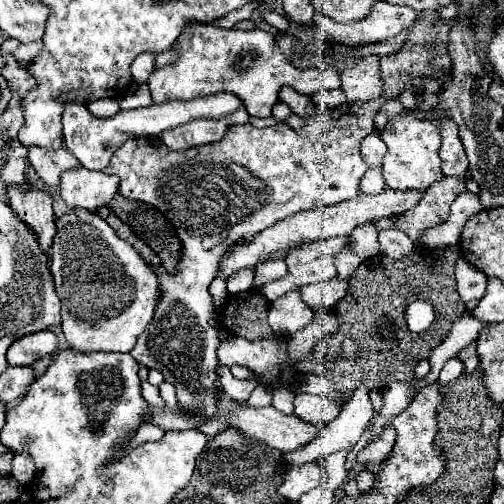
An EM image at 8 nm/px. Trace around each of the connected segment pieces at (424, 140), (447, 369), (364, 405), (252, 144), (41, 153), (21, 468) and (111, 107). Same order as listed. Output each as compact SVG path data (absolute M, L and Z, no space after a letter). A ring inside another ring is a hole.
M421 108L409 114L393 116L387 128L381 132L381 138L387 144L387 154L383 158L383 176L387 186L399 190L427 189L432 183L445 178L439 158L439 126L431 120L425 120Z
M456 356L449 359L439 374L438 381L441 384L456 379L464 370L464 364Z
M361 384L361 386L355 390L353 398L343 406L339 418L335 418L335 420L333 420L317 438L313 438L307 446L289 452L289 454L287 454L287 460L293 462L295 466L301 466L301 464L305 464L305 462L313 462L313 460L319 460L319 458L327 458L329 454L335 454L335 452L341 452L341 450L345 450L345 452L353 450L353 446L359 442L361 434L367 430L367 426L369 426L369 422L373 420L373 416L375 416L375 412L373 412L373 404L371 404L371 400L369 400L369 390L367 390L364 384Z
M405 42L399 52L381 58L383 94L381 98L371 102L343 104L339 108L319 112L307 100L307 96L299 96L291 87L282 86L278 99L293 108L293 112L297 116L303 116L307 122L305 128L301 128L299 132L289 128L287 124L275 124L271 128L255 128L251 124L245 124L231 128L221 142L177 152L163 146L159 138L129 138L111 156L111 162L107 164L105 172L121 178L119 192L131 200L141 200L159 208L167 218L171 218L171 222L177 228L177 236L183 244L183 256L177 274L159 276L163 298L159 298L155 318L149 322L147 330L137 338L131 356L147 368L155 366L165 376L165 380L177 388L177 400L181 408L189 410L189 414L195 414L195 410L199 410L203 418L213 420L215 390L221 390L217 376L219 368L217 348L221 340L219 328L211 324L211 320L217 318L217 310L211 306L211 294L207 294L209 284L213 282L219 270L219 258L223 258L227 248L231 248L241 238L253 236L291 214L313 210L319 206L331 206L359 196L359 178L363 178L365 170L369 168L361 156L361 142L365 140L365 136L373 132L373 120L375 114L381 110L381 106L387 100L399 100L399 96L407 88L413 88L415 96L423 96L425 82L429 78L439 82L441 86L445 86L445 82L453 78L451 72L433 68L433 60L437 56L433 46L435 46L433 42Z
M29 146L27 160L35 168L37 176L51 186L59 184L59 178L61 178L63 170L79 166L79 160L67 148L43 150L41 146Z
M17 454L17 456L13 458L13 470L11 470L11 476L13 476L19 484L27 484L29 480L33 480L31 470L33 470L33 462L31 462L29 456Z
M101 98L101 100L95 100L95 102L89 102L87 104L89 112L95 114L97 118L111 118L119 112L119 106L115 102L115 98Z

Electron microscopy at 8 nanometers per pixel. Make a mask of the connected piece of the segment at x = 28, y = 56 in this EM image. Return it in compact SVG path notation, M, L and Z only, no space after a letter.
M33 42L33 44L21 44L17 50L15 50L15 58L17 62L31 62L43 48L43 42Z

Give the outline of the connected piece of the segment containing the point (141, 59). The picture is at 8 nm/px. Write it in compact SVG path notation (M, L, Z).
M151 52L139 54L139 56L135 58L135 62L131 64L131 74L133 74L133 78L135 78L139 84L143 84L143 82L147 80L147 76L151 74L151 70L153 70L153 54L151 54Z

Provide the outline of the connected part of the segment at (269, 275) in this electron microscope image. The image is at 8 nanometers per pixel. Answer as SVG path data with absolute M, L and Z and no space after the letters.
M275 260L275 262L265 262L263 266L257 266L257 280L259 284L283 278L287 274L287 264L285 260Z

